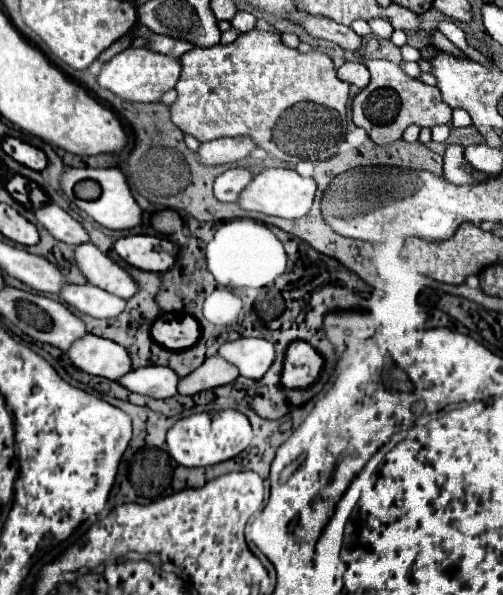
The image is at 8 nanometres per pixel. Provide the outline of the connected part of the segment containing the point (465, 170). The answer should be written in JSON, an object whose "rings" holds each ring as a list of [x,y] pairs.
{"rings":[[[447,146],[445,150],[445,166],[443,166],[443,178],[451,184],[481,184],[485,180],[475,180],[471,164],[467,164],[467,158],[463,158],[463,146]]]}

